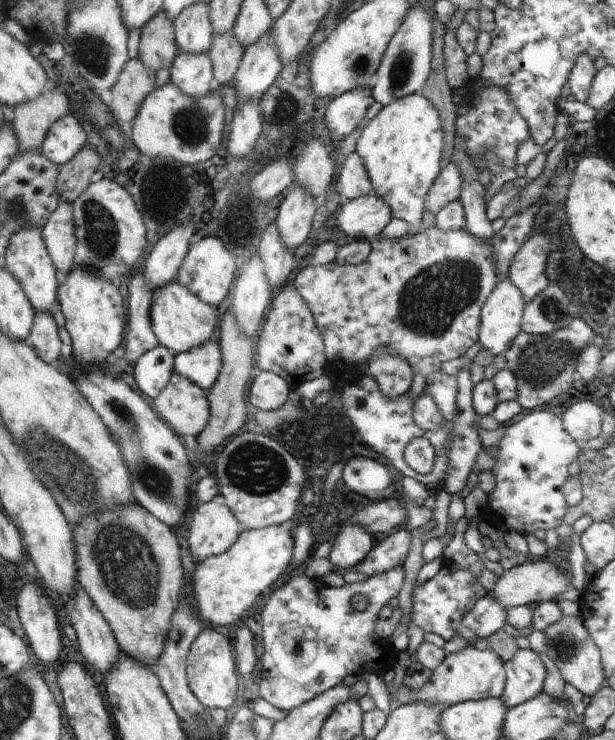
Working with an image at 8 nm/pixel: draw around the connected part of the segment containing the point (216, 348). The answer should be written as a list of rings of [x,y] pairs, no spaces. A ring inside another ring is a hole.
[[[217,339],[189,352],[175,354],[174,360],[177,373],[187,377],[187,380],[193,380],[207,391],[218,382],[222,364],[222,346]]]

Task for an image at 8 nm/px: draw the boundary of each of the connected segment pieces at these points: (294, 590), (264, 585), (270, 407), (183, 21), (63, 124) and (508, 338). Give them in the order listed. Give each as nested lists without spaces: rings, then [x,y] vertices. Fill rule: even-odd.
[[[402,565],[376,577],[341,587],[327,586],[321,578],[312,579],[304,573],[295,573],[282,587],[275,588],[261,612],[264,655],[261,658],[259,697],[275,708],[290,712],[341,685],[349,674],[360,677],[364,672],[385,674],[395,660],[385,660],[392,643],[391,639],[379,636],[379,616],[383,616],[383,606],[403,592],[403,582],[405,568]],[[359,595],[367,596],[365,612],[354,608],[354,598]]]
[[[273,525],[263,529],[246,529],[227,552],[197,562],[191,589],[199,616],[215,628],[237,624],[259,600],[259,594],[271,588],[271,584],[275,584],[289,568],[293,548],[295,542],[289,530]]]
[[[256,370],[251,382],[248,402],[263,411],[276,411],[287,402],[292,390],[292,386],[279,374]]]
[[[209,2],[193,4],[185,8],[179,18],[174,20],[175,40],[179,52],[208,52],[214,43],[214,25],[211,22]]]
[[[67,114],[51,127],[43,143],[43,154],[51,162],[62,167],[69,160],[73,160],[85,144],[87,144],[85,130],[72,114]]]
[[[507,278],[498,280],[481,310],[478,344],[491,356],[505,352],[519,334],[523,296]]]

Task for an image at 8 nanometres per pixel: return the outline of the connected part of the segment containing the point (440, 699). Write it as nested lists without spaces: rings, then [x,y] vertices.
[[[468,644],[461,650],[451,652],[445,662],[433,671],[429,684],[421,690],[411,690],[407,686],[388,685],[397,697],[397,705],[411,702],[427,702],[427,704],[441,704],[443,708],[465,702],[467,700],[481,700],[485,698],[499,698],[505,690],[506,676],[502,659],[489,648],[479,650]]]

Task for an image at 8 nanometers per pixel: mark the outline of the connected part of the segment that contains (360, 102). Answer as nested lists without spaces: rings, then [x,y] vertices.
[[[357,88],[330,100],[325,112],[325,122],[331,137],[340,141],[353,134],[374,102],[371,88]]]

